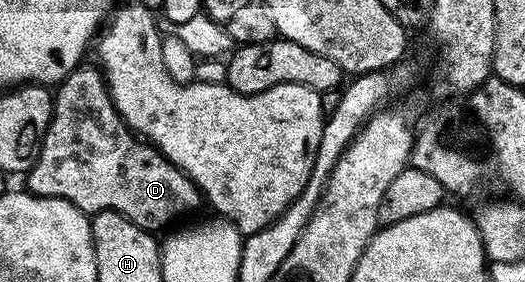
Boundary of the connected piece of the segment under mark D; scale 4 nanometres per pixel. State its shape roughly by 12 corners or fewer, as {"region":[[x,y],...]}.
{"region":[[69,73],[35,197],[167,230],[200,190],[144,143],[112,161],[108,82]]}

